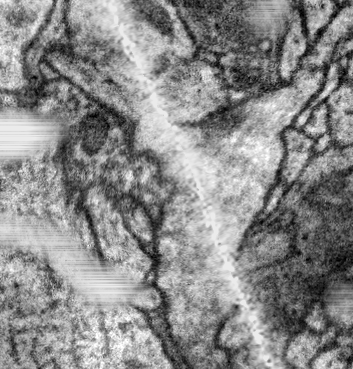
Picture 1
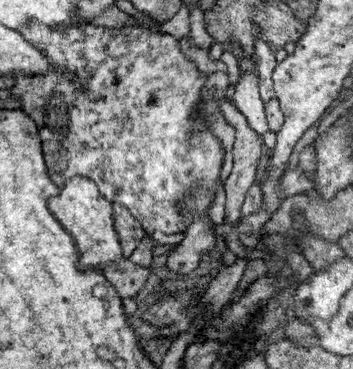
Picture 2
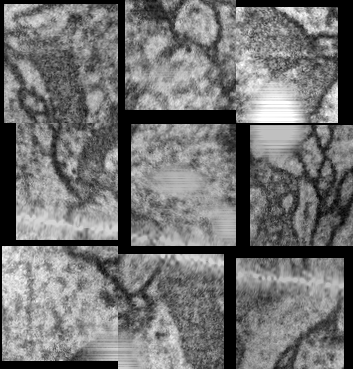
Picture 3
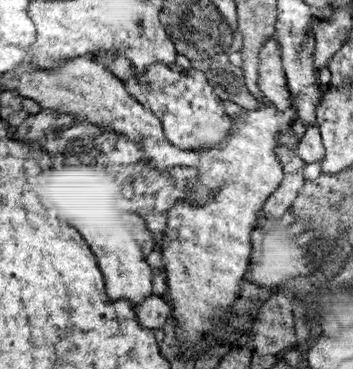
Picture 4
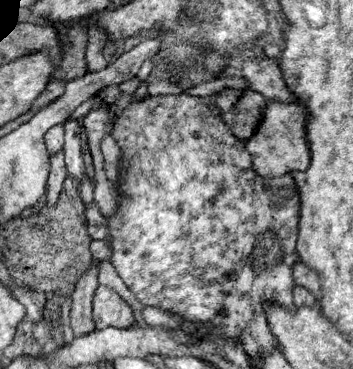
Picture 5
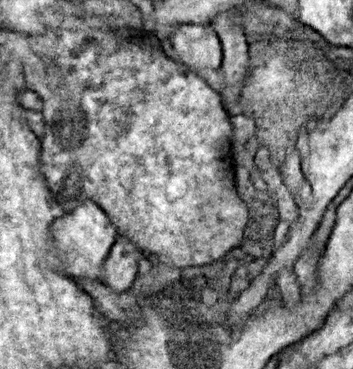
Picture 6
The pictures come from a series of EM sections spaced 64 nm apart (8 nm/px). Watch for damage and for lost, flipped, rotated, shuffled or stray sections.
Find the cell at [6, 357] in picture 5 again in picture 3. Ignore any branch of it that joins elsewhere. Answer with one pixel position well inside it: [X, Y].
[274, 76]

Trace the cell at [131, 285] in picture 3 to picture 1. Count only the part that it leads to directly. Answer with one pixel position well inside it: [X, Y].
[137, 219]

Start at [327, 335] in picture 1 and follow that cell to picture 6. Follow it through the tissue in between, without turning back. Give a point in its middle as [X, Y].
[342, 327]

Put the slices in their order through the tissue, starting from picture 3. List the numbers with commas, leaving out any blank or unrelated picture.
3, 6, 5, 2, 4, 1

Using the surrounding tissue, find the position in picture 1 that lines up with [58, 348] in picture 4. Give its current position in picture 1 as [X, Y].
[58, 311]

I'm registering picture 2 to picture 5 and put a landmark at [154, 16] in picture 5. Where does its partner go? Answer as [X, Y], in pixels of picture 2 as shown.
[244, 295]

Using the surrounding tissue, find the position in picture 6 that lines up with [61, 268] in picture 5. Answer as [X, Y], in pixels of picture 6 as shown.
[269, 70]

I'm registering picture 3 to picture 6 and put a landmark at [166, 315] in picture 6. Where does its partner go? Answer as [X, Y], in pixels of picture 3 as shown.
[182, 311]

